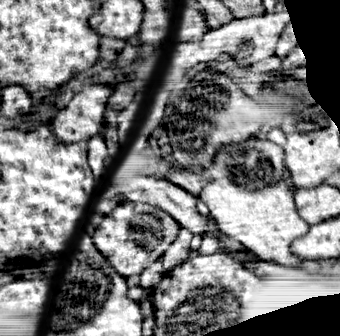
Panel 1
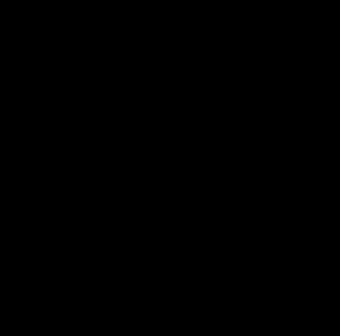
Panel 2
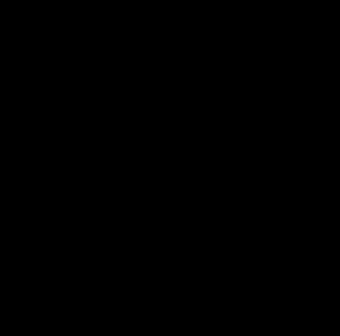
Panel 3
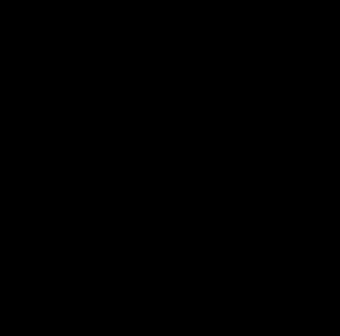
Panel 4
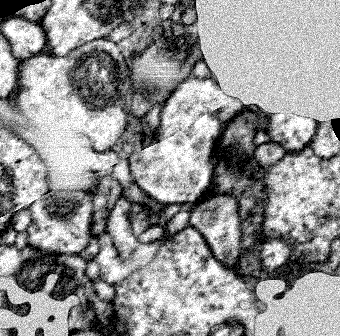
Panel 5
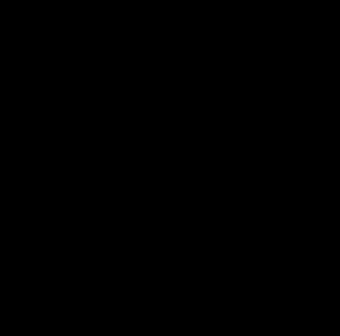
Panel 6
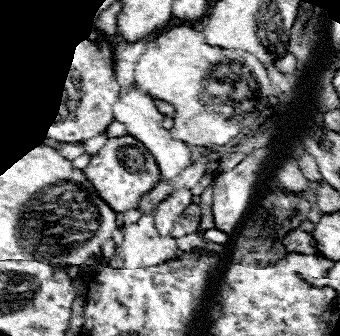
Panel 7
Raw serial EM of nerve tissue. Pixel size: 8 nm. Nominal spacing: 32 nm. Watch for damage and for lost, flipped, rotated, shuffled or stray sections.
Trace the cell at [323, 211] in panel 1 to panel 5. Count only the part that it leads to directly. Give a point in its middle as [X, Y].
[26, 39]

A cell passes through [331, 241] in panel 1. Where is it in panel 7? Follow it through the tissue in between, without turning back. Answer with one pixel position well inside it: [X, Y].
[145, 11]

